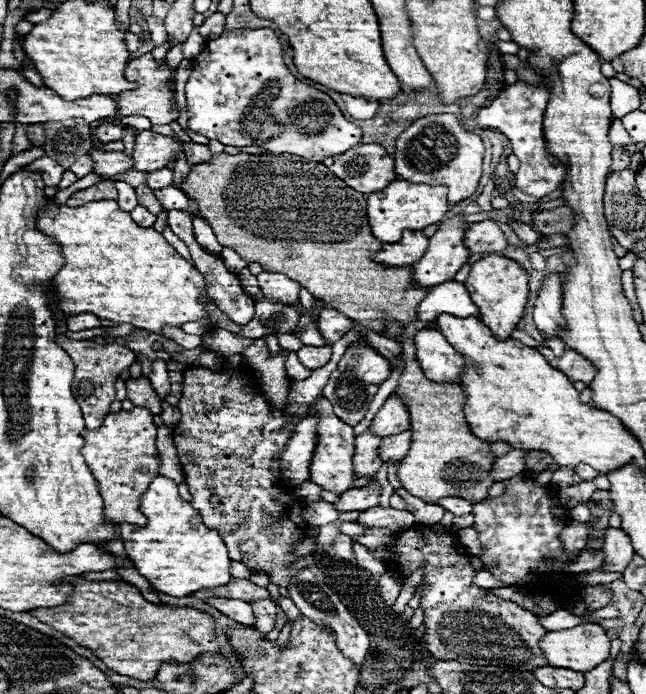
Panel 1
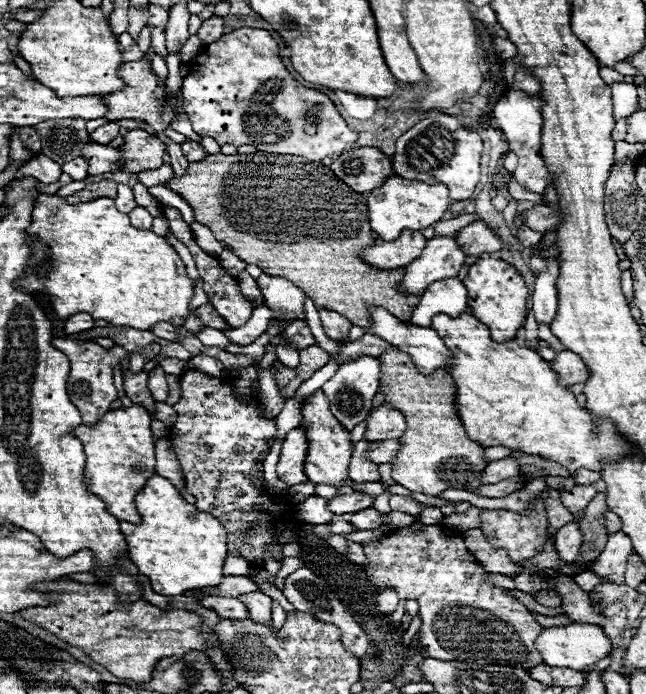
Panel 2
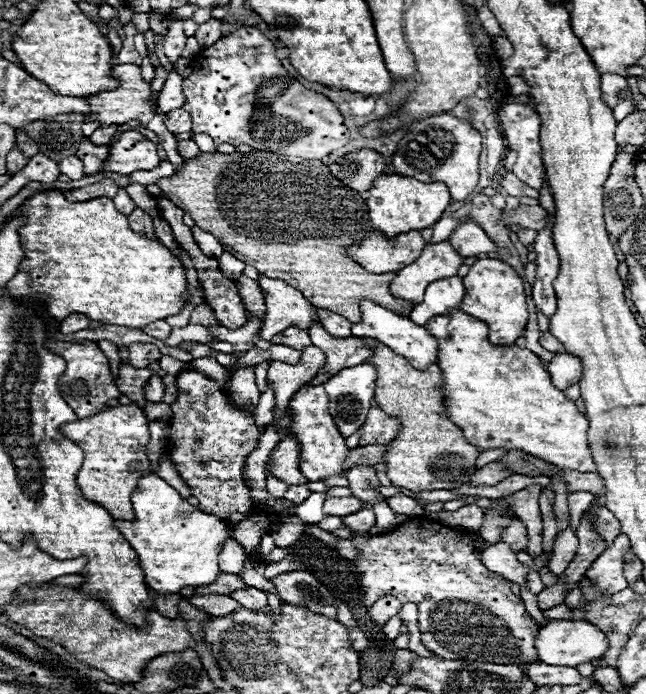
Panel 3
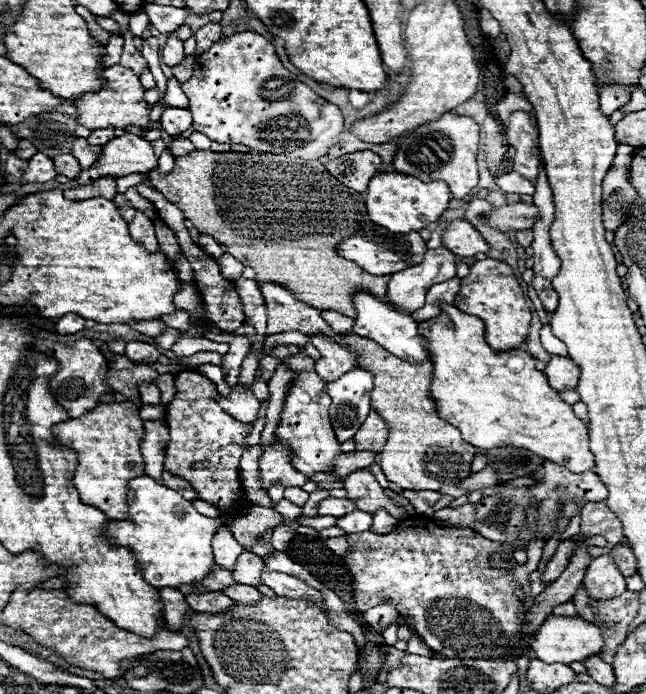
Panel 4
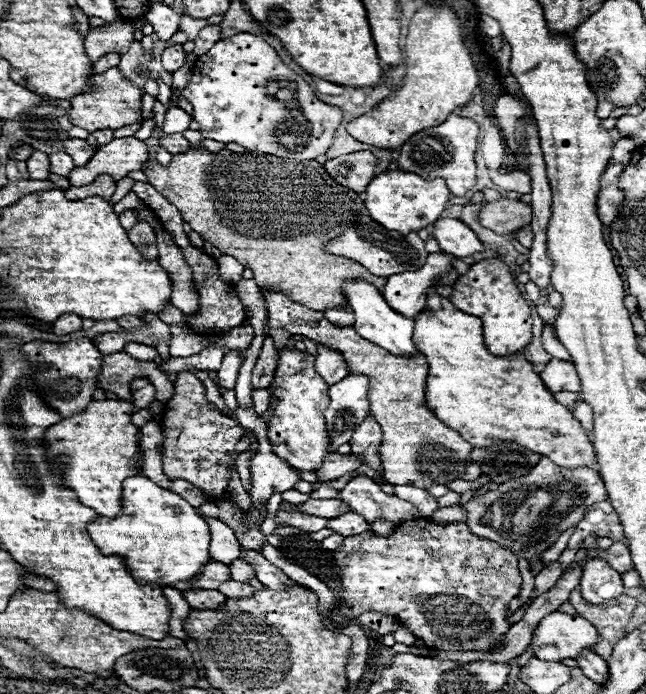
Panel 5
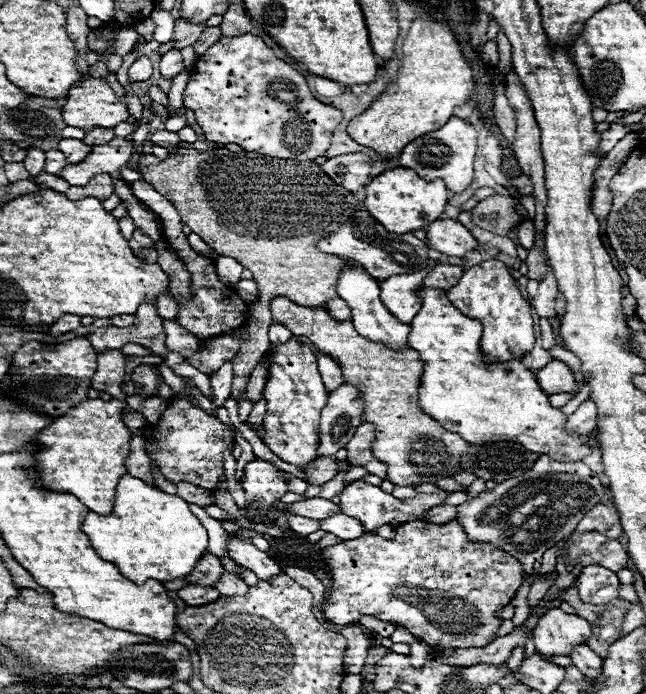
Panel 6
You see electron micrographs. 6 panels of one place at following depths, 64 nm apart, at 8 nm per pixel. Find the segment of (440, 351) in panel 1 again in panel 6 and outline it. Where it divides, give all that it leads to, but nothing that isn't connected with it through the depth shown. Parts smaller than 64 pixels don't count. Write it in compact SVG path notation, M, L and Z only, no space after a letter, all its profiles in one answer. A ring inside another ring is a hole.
M348 260L348 262L350 262L350 268L344 270L340 274L340 280L338 280L338 296L342 300L346 300L348 306L352 308L352 324L358 330L358 334L368 338L368 340L372 340L372 342L380 342L380 344L384 344L388 348L394 348L394 350L408 348L410 324L404 324L396 316L392 316L388 312L388 308L380 300L380 286L378 286L378 282L362 266L358 266L352 260Z

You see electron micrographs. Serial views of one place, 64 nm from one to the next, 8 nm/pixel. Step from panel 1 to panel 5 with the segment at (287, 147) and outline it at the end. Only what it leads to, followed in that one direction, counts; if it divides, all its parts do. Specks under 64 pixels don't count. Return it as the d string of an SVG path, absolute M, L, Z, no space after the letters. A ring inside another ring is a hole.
M240 32L230 38L222 38L216 42L206 54L202 54L194 68L192 78L182 90L182 96L194 106L194 120L200 124L200 132L204 138L216 142L236 142L250 152L288 156L292 160L316 160L326 154L332 146L334 132L342 122L342 110L338 106L330 106L316 98L314 90L292 72L276 54L276 50L264 42L262 36L254 36L248 32Z

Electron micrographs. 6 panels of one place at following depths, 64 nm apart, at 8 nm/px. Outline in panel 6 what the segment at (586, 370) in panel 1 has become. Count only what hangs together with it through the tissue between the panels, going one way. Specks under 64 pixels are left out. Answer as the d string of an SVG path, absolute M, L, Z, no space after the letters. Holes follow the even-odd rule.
M552 360L536 374L542 390L546 394L560 394L560 392L572 392L578 388L578 382L574 378L574 372L568 368L568 364L560 360Z

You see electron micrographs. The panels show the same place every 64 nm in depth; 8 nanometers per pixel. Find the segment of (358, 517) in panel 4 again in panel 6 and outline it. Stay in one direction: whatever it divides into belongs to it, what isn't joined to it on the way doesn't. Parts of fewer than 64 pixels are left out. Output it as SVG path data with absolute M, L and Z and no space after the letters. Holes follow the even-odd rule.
M346 514L322 520L320 528L324 532L330 532L330 534L342 538L342 540L354 540L354 538L358 538L358 536L364 534L364 526L356 518L346 516Z

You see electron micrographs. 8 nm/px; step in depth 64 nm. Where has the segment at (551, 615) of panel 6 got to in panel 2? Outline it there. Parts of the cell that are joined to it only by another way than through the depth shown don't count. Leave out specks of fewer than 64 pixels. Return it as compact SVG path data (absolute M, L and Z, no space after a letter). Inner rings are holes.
M572 622L562 628L544 628L542 634L536 638L536 650L542 654L542 658L548 666L584 670L584 668L600 662L602 658L606 658L612 650L612 644L600 626Z

